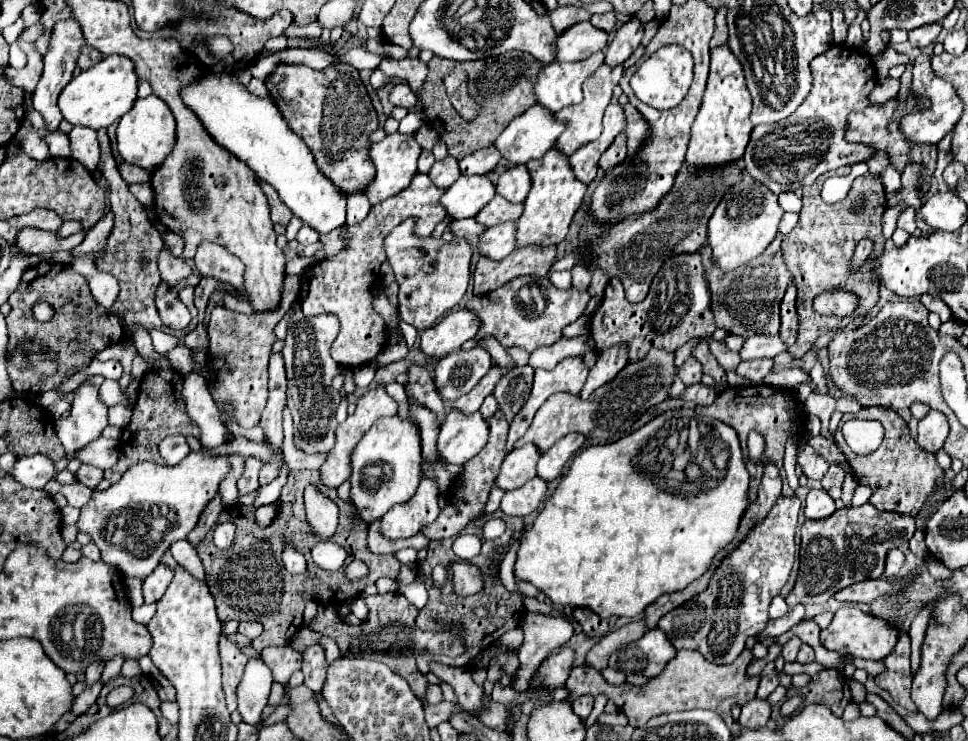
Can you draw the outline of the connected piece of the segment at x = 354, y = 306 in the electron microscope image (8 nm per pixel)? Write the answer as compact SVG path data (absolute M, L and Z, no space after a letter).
M415 174L405 190L381 204L371 206L371 212L363 222L349 226L347 236L351 238L351 246L345 252L313 264L301 276L299 300L303 314L333 312L339 316L341 330L331 344L331 356L341 366L363 366L371 362L381 352L385 342L385 322L371 304L371 288L373 282L379 280L379 268L385 260L383 238L409 216L417 218L417 232L421 236L429 236L429 232L433 232L433 228L445 218L445 208L441 208L443 194L445 190L437 188L429 180L429 174Z

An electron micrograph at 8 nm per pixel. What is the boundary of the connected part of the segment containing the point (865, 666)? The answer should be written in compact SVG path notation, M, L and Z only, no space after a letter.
M853 658L853 664L858 669L865 670L868 674L877 676L885 669L883 661L873 661L861 658Z

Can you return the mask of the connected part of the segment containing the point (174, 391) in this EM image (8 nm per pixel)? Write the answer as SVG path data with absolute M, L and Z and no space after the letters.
M147 372L147 376L141 380L141 386L139 386L139 396L137 396L137 408L133 412L133 420L129 422L129 426L123 430L123 452L121 452L121 458L119 462L105 470L105 478L109 482L117 482L129 466L137 464L137 462L155 462L155 464L165 464L165 460L159 456L159 442L167 436L173 436L173 434L185 434L189 428L197 428L187 412L185 412L185 406L183 406L183 400L181 400L181 386L183 386L183 376L177 374L177 380L175 382L153 382L153 376L157 378L157 374Z

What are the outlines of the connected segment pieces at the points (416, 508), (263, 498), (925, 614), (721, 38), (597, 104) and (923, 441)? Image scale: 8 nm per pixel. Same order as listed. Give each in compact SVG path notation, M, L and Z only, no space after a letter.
M423 478L413 500L409 504L393 506L381 522L381 532L387 538L409 538L417 534L423 526L431 524L441 508L437 504L439 484L435 478Z
M284 461L279 476L277 476L269 486L259 488L259 496L257 496L257 500L255 500L253 506L259 508L260 506L263 506L263 504L271 504L271 502L275 502L275 500L279 498L283 486L285 486L288 481L289 472L290 469Z
M933 602L927 610L922 610L913 620L909 635L911 638L911 675L917 672L921 661L921 644L924 640L926 628L929 623L929 618L933 610Z
M725 6L717 8L717 14L715 14L715 32L713 32L713 38L711 38L711 48L717 46L717 44L727 42L727 22L725 22L725 14L727 14L727 8Z
M601 64L593 76L589 76L583 84L583 100L579 104L575 104L573 108L563 108L561 112L557 112L557 118L561 120L567 120L569 122L569 128L559 136L557 140L557 148L571 156L579 146L595 140L599 134L601 134L601 116L605 114L605 108L609 106L611 102L611 94L613 94L613 88L619 84L621 76L623 76L625 68L623 66L607 66L607 64Z
M929 410L929 414L919 420L919 436L917 436L917 444L923 448L923 450L929 450L929 452L937 452L947 434L949 434L949 424L945 420L945 416L937 410Z

